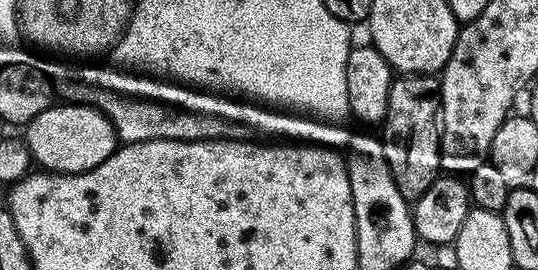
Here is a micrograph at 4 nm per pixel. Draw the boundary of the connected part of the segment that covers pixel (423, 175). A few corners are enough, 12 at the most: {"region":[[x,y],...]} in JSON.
{"region":[[394,76],[379,136],[395,187],[442,172],[441,83]]}

